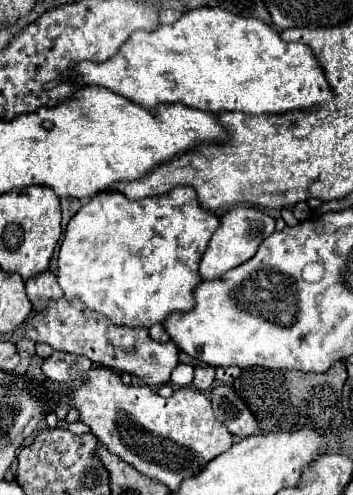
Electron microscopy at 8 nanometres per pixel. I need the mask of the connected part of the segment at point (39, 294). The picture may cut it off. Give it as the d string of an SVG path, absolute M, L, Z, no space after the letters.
M42 271L42 275L34 275L26 281L26 295L28 295L28 299L36 311L46 309L46 303L52 297L58 297L62 293L64 291L60 289L56 275L52 271Z

